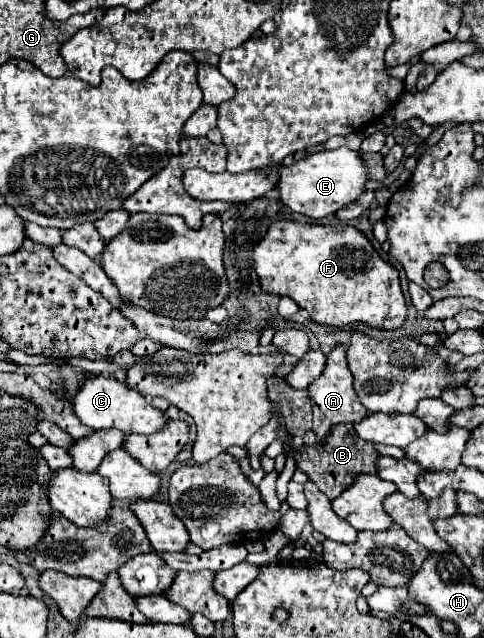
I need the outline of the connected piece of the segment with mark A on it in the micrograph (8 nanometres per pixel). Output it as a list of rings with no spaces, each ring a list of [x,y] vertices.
[[[335,346],[327,354],[327,362],[325,362],[325,370],[323,370],[321,378],[317,378],[317,382],[313,382],[313,386],[309,386],[307,390],[309,390],[309,398],[311,398],[311,406],[313,406],[313,432],[317,434],[319,442],[325,440],[325,436],[329,434],[333,424],[343,424],[343,422],[355,424],[367,416],[365,406],[361,406],[361,402],[353,390],[353,376],[349,374],[345,346]]]

